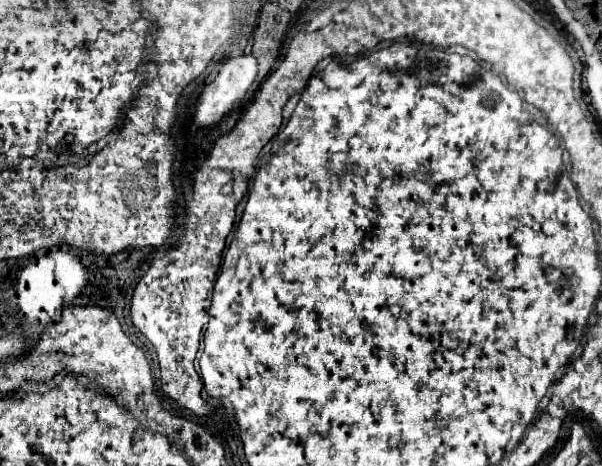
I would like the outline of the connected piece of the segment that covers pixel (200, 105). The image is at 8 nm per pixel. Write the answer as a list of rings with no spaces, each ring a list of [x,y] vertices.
[[[252,55],[226,59],[220,73],[204,87],[194,107],[194,123],[198,127],[216,125],[250,89],[258,73],[258,63]]]

